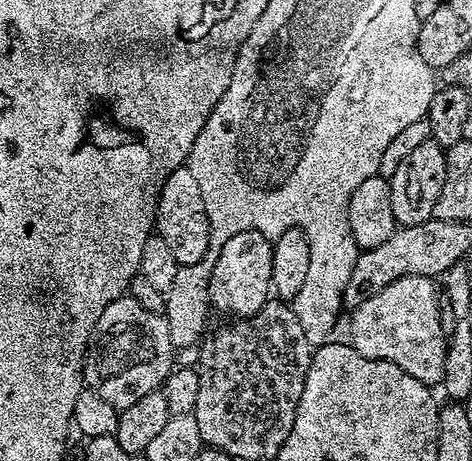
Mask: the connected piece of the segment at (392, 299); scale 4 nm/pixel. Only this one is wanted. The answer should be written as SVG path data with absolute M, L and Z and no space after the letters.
M404 275L391 281L352 308L353 320L349 323L347 336L351 346L363 353L363 357L391 361L391 365L399 365L403 373L411 373L415 381L430 389L440 384L441 362L445 360L447 342L446 328L441 328L443 311L433 300L433 283L428 275Z

